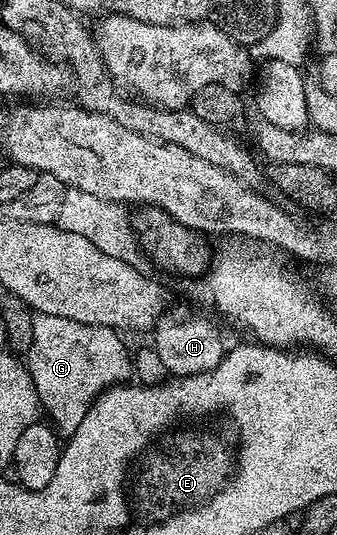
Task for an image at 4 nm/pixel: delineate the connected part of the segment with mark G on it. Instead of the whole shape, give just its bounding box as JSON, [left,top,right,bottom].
[26,325,132,439]

